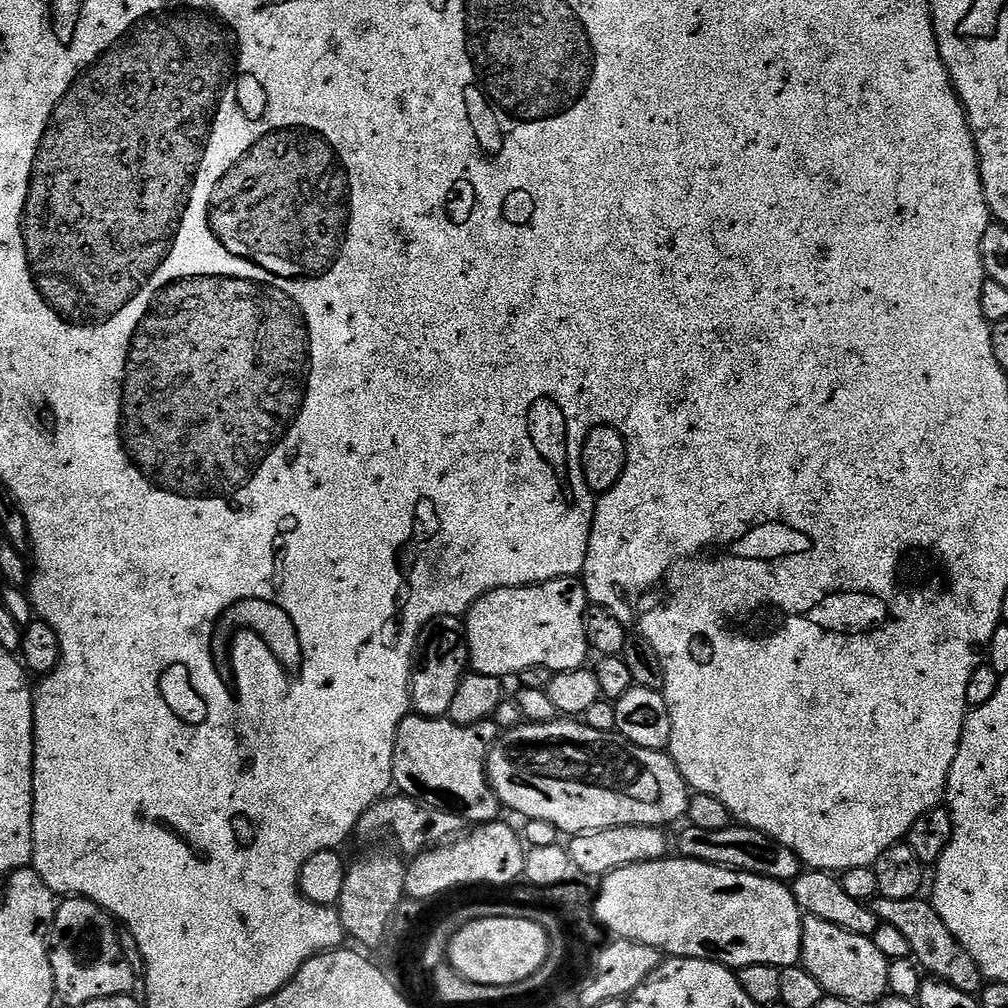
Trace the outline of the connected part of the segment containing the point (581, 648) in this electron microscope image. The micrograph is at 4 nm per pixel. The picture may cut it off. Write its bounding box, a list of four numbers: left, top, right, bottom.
[466,576,590,678]

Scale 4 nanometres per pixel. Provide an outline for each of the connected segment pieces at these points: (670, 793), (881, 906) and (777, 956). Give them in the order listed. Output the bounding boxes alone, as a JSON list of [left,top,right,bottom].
[[488,718,690,834],[870,895,986,994],[594,858,804,970]]

